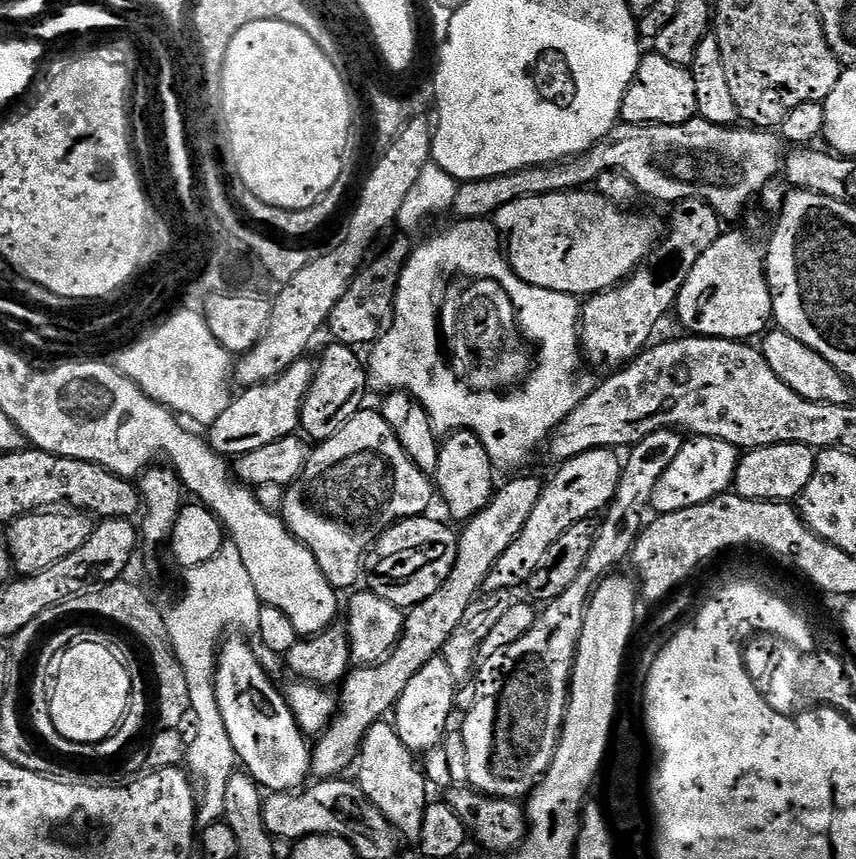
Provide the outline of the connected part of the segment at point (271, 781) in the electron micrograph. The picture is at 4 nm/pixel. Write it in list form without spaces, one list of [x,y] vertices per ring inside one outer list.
[[[225,639],[219,645],[216,657],[216,697],[218,710],[222,710],[222,722],[226,722],[226,734],[230,734],[230,742],[234,742],[236,759],[256,779],[261,789],[269,793],[283,792],[292,794],[298,786],[309,783],[312,770],[312,754],[307,744],[305,733],[301,732],[293,718],[285,695],[272,685],[266,669],[260,665],[258,657],[244,640]]]

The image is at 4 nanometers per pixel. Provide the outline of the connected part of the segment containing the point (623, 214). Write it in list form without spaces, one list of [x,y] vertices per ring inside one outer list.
[[[595,190],[551,192],[530,198],[518,198],[518,202],[506,202],[496,211],[494,223],[510,266],[518,278],[530,286],[546,290],[558,290],[577,298],[587,298],[598,292],[607,292],[623,280],[627,280],[641,264],[651,257],[662,231],[648,216],[635,216],[632,210],[618,210]]]

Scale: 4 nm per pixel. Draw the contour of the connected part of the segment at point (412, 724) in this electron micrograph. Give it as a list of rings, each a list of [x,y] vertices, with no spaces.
[[[438,654],[414,678],[410,678],[406,690],[402,690],[402,698],[394,709],[394,723],[402,742],[413,754],[428,752],[431,748],[439,749],[449,731],[448,719],[452,716],[452,707],[456,704],[458,685],[454,674],[450,674],[450,666],[446,666],[443,655]]]

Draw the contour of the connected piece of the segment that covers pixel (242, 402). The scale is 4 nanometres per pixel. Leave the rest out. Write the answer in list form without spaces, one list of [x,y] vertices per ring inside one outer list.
[[[308,358],[295,360],[281,376],[256,384],[253,388],[244,388],[241,396],[229,399],[226,410],[218,414],[213,424],[207,425],[206,439],[214,451],[225,458],[235,458],[250,454],[250,450],[259,450],[278,438],[293,435],[300,428],[300,411],[314,375],[313,361]]]

